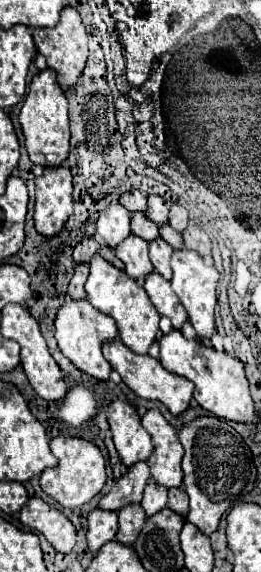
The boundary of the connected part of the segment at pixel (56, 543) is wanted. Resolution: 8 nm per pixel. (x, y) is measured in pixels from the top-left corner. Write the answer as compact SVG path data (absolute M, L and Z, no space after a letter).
M31 497L21 509L21 523L45 535L45 539L61 553L69 553L75 545L73 523L55 507L39 497Z

